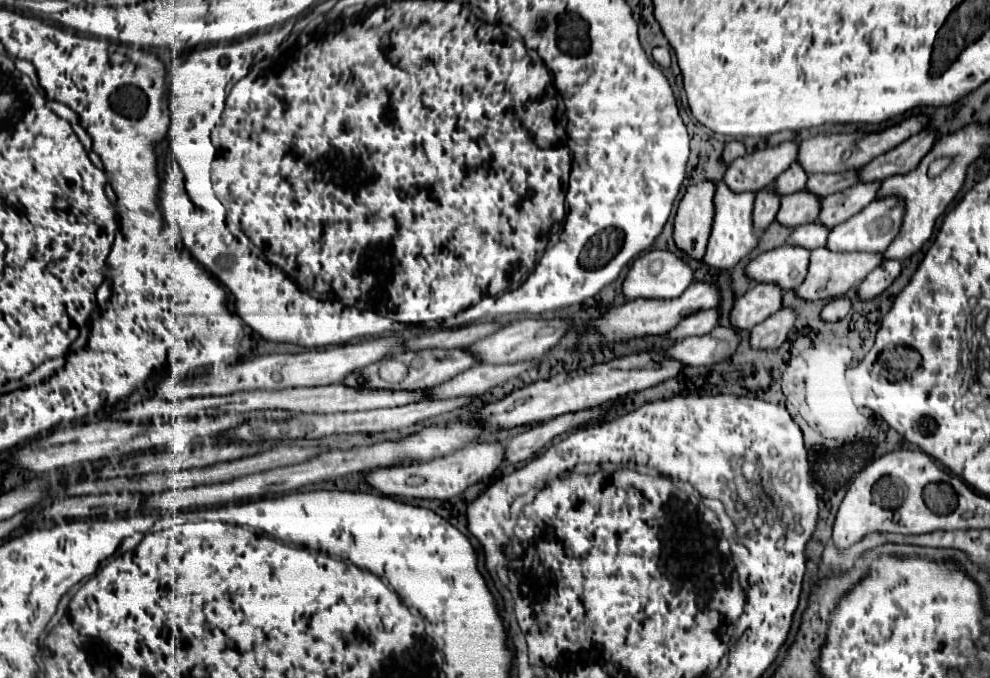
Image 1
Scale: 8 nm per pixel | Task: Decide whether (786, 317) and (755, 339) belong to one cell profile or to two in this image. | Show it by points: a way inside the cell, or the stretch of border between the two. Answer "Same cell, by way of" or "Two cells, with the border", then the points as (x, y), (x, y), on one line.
Same cell, by way of (770, 328)

